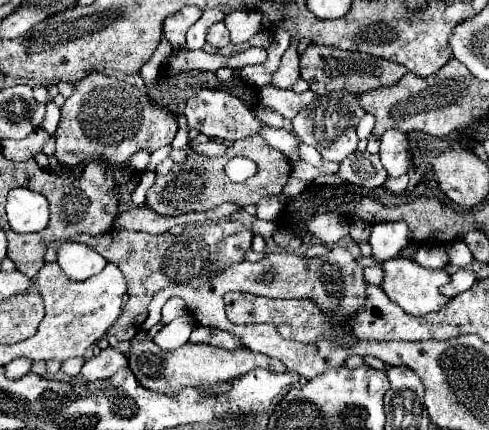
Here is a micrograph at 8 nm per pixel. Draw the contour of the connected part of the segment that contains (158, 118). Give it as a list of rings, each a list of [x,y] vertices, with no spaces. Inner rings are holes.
[[[92,73],[74,85],[72,97],[60,109],[62,117],[56,137],[56,159],[76,167],[86,161],[106,161],[110,165],[126,163],[136,151],[156,151],[172,143],[178,123],[176,117],[150,105],[140,89],[104,73]]]

